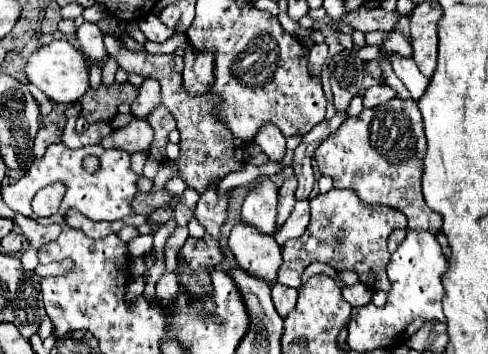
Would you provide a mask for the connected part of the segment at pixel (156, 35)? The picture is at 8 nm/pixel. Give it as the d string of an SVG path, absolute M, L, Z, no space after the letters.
M158 17L140 19L140 31L146 35L148 41L156 41L156 43L164 43L174 35L174 31L170 31Z

